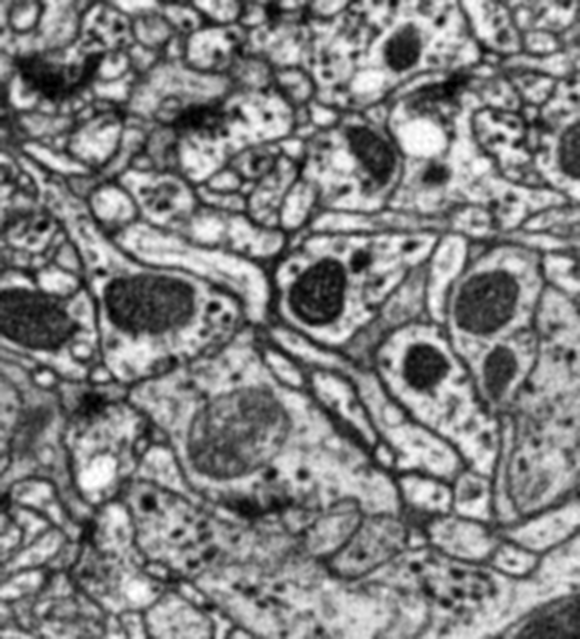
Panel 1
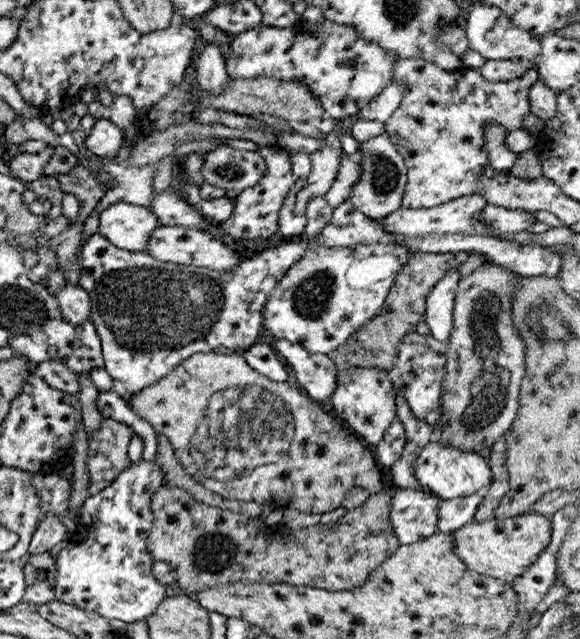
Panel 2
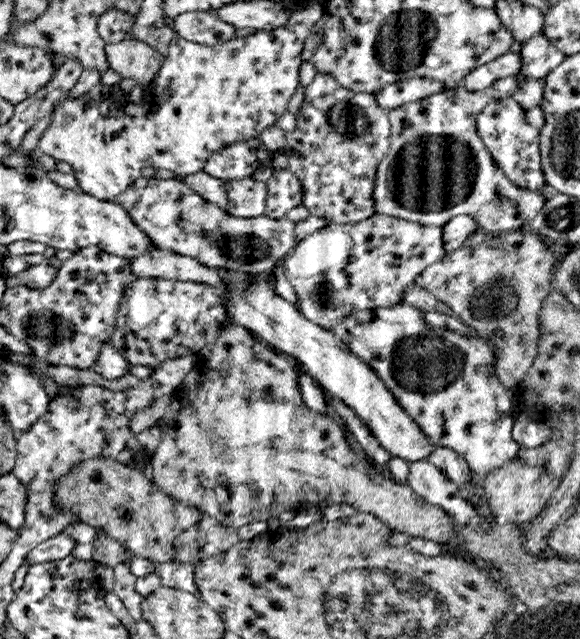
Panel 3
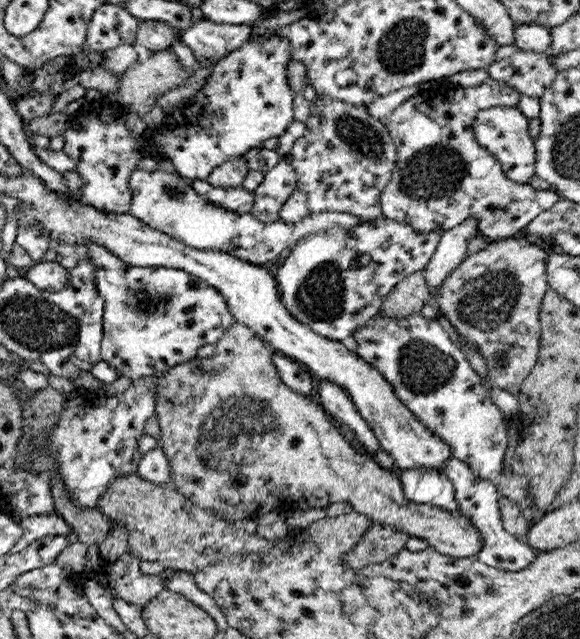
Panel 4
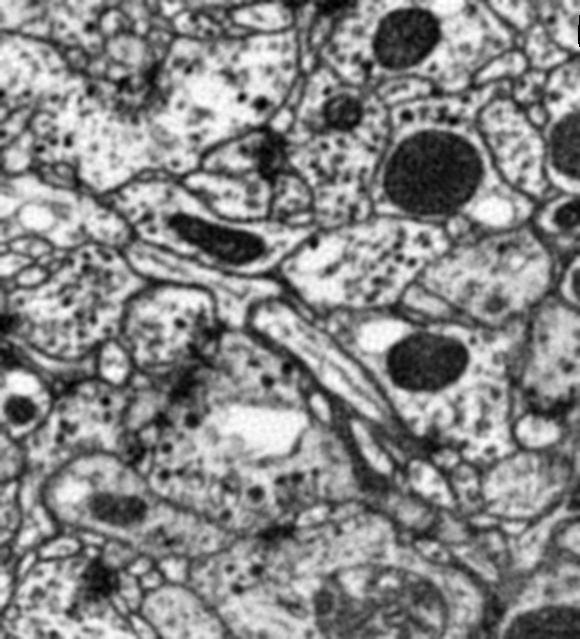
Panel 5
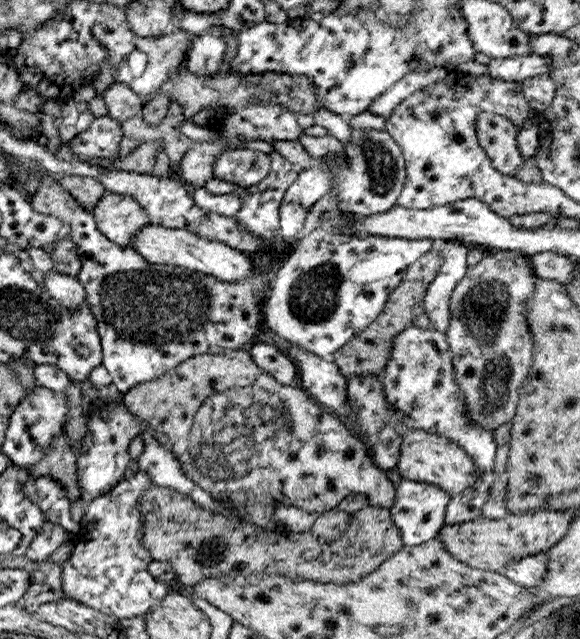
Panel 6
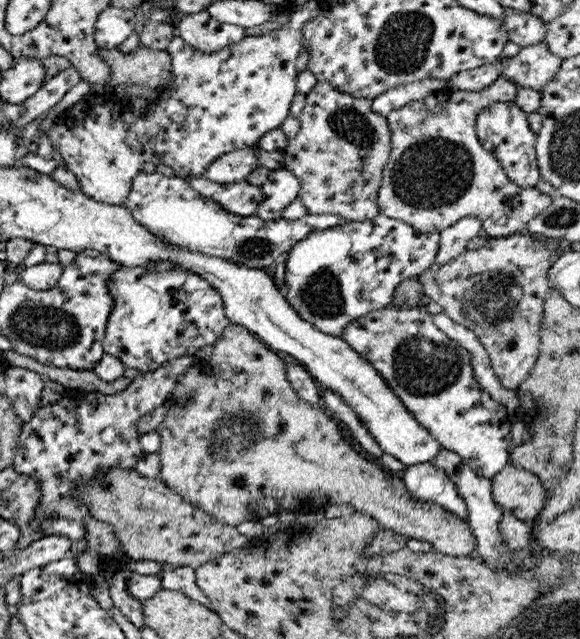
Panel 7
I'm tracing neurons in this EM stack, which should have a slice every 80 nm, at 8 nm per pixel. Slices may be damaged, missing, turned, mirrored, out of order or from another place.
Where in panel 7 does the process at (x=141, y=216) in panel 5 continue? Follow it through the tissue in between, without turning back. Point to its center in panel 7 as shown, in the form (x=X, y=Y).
(x=166, y=208)

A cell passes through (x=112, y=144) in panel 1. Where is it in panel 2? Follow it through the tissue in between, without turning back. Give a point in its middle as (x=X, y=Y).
(x=105, y=139)

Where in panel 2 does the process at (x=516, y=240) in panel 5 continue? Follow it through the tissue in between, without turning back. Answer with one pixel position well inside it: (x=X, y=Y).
(x=484, y=369)

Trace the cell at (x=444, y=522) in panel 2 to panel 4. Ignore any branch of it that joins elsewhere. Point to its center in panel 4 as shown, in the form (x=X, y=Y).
(x=477, y=499)

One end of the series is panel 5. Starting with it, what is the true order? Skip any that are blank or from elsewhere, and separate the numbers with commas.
5, 3, 7, 4, 1, 6, 2

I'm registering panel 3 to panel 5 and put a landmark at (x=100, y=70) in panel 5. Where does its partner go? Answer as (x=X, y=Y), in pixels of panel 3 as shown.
(x=100, y=70)

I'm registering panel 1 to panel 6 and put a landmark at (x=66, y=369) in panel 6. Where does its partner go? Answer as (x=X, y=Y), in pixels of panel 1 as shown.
(x=66, y=369)

